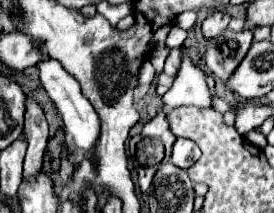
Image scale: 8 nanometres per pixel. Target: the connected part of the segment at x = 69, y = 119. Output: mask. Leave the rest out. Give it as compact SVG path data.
M55 58L41 60L37 64L37 70L39 70L41 86L45 88L47 96L53 100L53 104L57 106L57 112L61 114L61 118L65 122L65 132L73 138L73 142L75 142L77 148L85 150L85 156L91 156L91 150L95 146L95 136L99 136L99 116L95 116L93 106L87 102L87 98L83 98L79 82Z

